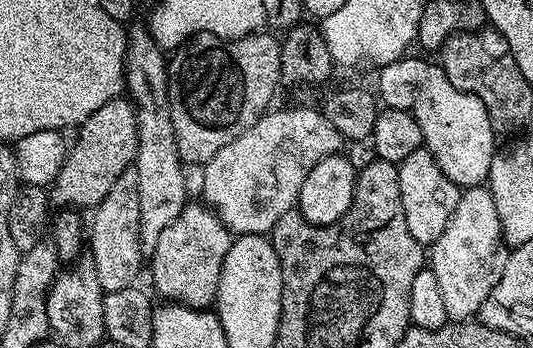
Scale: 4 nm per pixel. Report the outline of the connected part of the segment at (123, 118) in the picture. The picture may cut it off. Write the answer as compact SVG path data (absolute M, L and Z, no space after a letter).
M125 97L107 101L107 105L99 105L99 109L95 109L95 113L91 113L91 117L76 128L75 135L77 140L72 141L68 148L65 164L48 188L49 201L57 209L95 209L107 193L111 193L111 185L115 185L121 174L134 166L137 157L137 108Z

